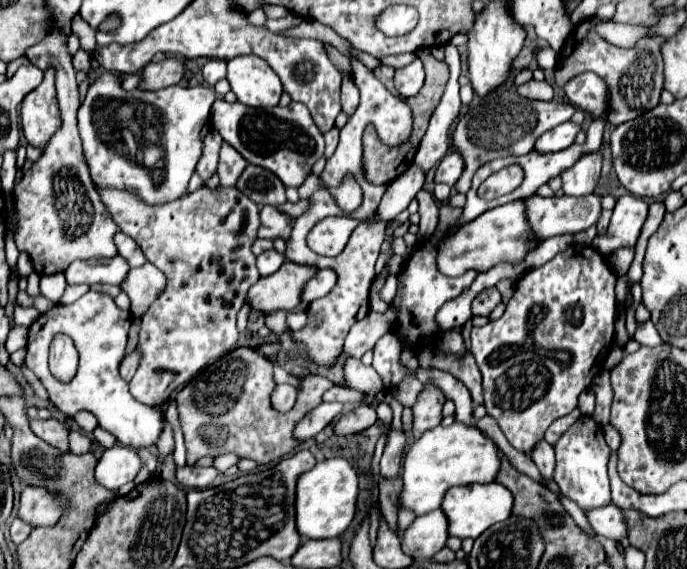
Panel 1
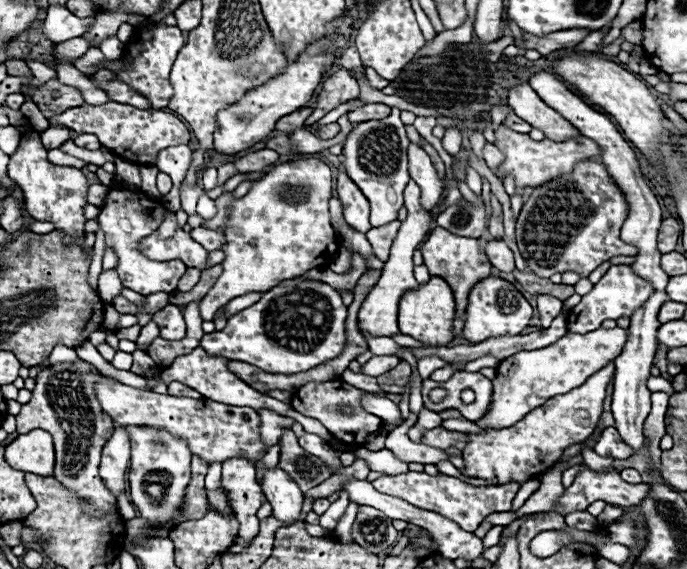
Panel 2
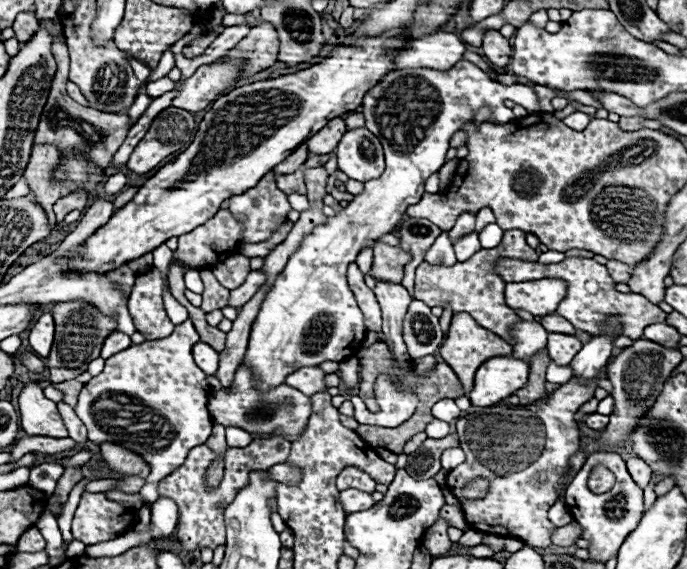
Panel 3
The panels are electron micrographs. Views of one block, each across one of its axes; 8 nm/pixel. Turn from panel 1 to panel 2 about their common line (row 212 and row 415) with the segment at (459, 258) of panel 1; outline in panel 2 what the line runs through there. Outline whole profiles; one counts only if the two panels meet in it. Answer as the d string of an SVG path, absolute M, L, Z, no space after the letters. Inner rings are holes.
M612 328L612 330L596 330L588 334L564 334L556 344L550 344L540 350L522 350L518 354L508 356L496 368L496 378L492 380L492 404L482 420L474 424L480 428L508 428L522 420L528 412L544 404L548 398L556 394L566 394L572 388L584 384L592 374L602 370L610 364L620 352L622 344L626 342L626 330Z

